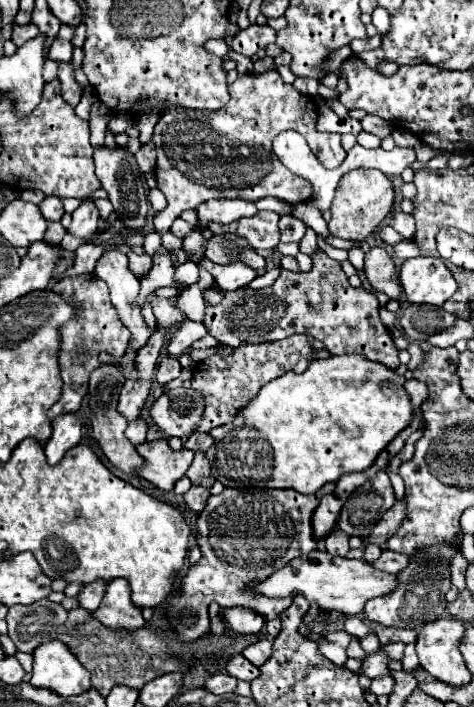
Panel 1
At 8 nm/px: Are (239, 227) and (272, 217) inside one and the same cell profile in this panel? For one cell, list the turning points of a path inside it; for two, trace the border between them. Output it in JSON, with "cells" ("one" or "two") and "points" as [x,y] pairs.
{"cells":"one","points":[[242,225],[272,226]]}

